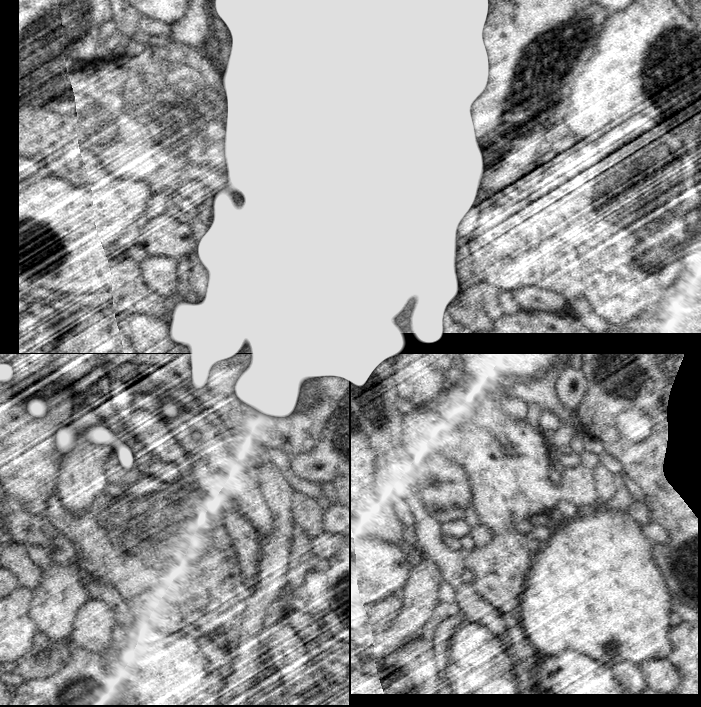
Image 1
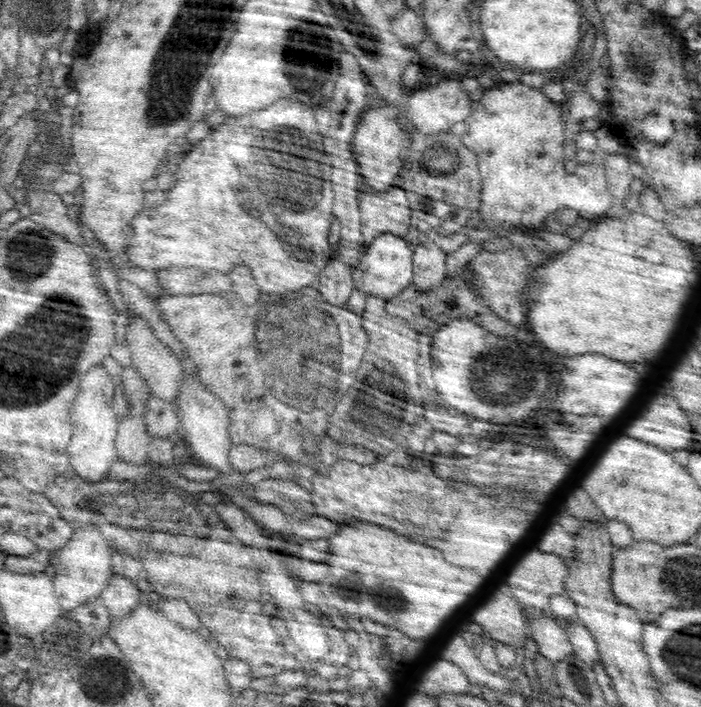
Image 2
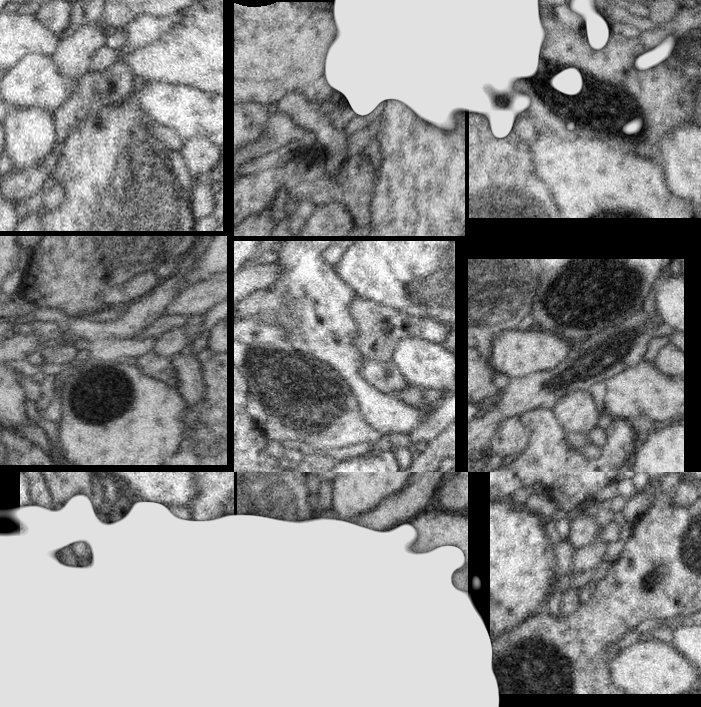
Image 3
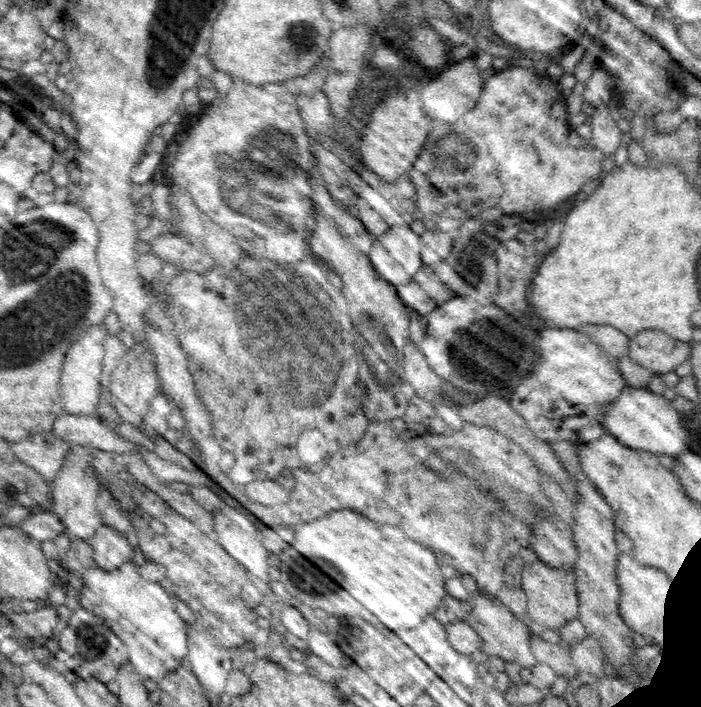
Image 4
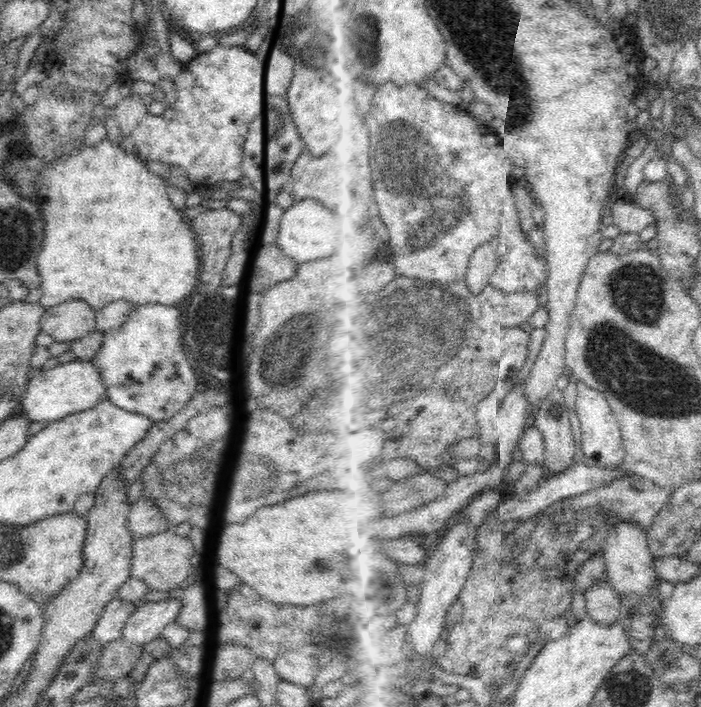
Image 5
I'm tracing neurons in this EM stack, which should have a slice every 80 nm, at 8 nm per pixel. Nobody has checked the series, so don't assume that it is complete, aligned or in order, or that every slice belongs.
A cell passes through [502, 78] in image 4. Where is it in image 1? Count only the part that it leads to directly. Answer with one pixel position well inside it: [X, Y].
[507, 463]

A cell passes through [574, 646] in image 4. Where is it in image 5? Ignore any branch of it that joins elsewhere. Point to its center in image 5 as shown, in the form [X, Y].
[107, 628]

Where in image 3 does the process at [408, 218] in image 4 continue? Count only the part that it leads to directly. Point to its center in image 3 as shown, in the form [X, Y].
[474, 384]

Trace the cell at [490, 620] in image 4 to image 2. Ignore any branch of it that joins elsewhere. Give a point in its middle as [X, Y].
[500, 617]

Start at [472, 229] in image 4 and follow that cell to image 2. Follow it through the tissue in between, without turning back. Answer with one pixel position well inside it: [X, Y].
[426, 311]

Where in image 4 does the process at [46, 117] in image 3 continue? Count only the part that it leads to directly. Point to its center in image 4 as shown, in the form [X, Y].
[110, 548]

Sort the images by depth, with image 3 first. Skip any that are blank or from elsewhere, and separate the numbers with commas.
3, 1, 2, 5, 4

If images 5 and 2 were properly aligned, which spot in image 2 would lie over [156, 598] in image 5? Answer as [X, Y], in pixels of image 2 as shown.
[536, 608]

